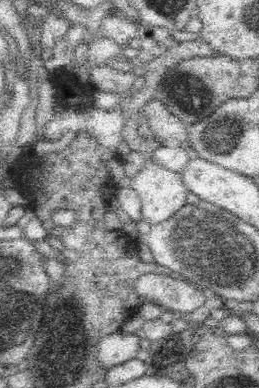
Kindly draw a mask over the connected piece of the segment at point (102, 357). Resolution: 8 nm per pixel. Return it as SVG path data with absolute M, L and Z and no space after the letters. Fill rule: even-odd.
M114 332L105 335L97 347L97 360L106 370L115 365L136 358L140 349L140 334Z

